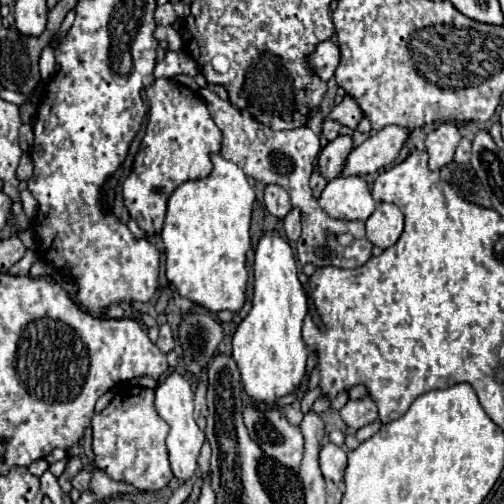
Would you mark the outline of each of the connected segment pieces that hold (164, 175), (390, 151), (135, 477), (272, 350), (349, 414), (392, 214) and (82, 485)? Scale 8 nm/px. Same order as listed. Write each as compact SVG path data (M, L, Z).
M156 79L146 89L146 99L150 117L144 139L134 157L132 173L124 181L122 197L132 221L136 221L146 233L146 239L150 239L154 233L162 231L166 203L172 191L184 181L208 177L212 171L210 153L220 151L222 133L216 127L204 99L174 79Z
M398 125L384 127L382 131L374 133L362 145L350 151L340 171L340 177L376 173L380 167L390 165L398 157L398 151L402 149L406 139L408 139L408 129Z
M132 387L126 393L116 393L110 405L92 417L94 467L114 481L132 483L142 491L158 491L172 479L166 435L168 423L156 413L152 389Z
M276 231L264 233L256 247L252 309L232 337L234 361L242 373L244 391L254 403L276 405L278 399L298 389L306 371L308 347L302 341L302 321L308 303L296 273L296 261L288 241Z
M370 395L362 399L348 399L348 403L340 409L340 417L348 427L360 429L378 419L378 407Z
M378 203L376 211L366 221L368 239L380 249L392 247L400 239L402 229L404 215L394 203Z
M80 471L80 473L72 479L72 487L78 489L80 493L84 493L84 491L88 491L88 487L90 487L90 479L92 479L92 473L90 473L90 471Z

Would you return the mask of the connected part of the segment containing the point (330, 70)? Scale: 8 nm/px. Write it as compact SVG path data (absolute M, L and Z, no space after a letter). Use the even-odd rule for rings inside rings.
M330 39L318 43L314 53L308 57L308 63L310 63L310 69L322 81L328 81L334 75L338 63L340 63L340 49L338 49L338 45L334 41L330 41Z

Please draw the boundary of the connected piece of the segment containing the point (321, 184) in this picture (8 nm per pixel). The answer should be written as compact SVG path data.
M314 165L312 177L310 177L310 185L312 185L312 193L314 193L314 197L318 197L320 193L322 193L322 189L326 187L326 177L322 177L318 171L318 166Z

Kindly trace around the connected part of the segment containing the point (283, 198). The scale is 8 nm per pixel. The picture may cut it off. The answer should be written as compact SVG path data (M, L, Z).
M272 183L264 187L264 205L276 217L286 217L288 211L292 209L288 201L288 193L280 185L272 185Z

